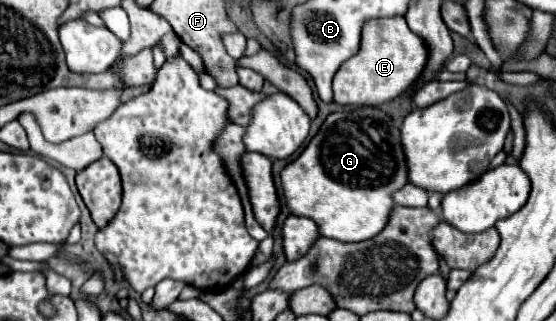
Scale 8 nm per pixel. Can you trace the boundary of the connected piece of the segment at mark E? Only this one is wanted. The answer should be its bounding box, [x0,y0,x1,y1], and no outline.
[334,17,428,105]

